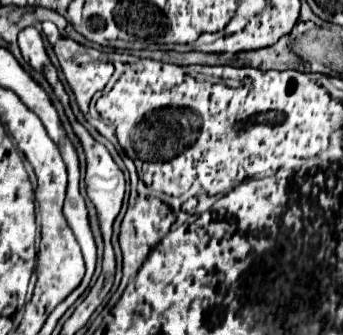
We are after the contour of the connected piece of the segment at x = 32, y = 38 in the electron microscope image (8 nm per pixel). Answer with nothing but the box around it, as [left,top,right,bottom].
[18,27,68,109]

